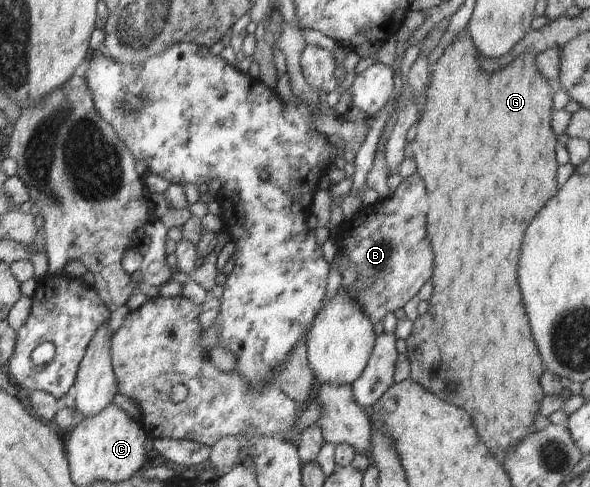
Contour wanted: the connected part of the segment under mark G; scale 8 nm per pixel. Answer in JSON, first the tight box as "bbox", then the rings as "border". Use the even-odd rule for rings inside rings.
{"bbox":[406,30,559,459],"border":[[[464,30],[458,34],[435,63],[430,64],[431,78],[426,91],[426,108],[420,120],[415,124],[417,132],[412,141],[413,159],[429,193],[431,209],[429,209],[429,219],[427,219],[427,233],[429,233],[433,255],[435,255],[435,267],[433,267],[433,277],[431,277],[435,291],[428,301],[427,312],[413,321],[412,332],[406,339],[406,356],[410,361],[410,380],[422,385],[443,401],[463,407],[471,415],[479,439],[487,445],[487,449],[495,458],[500,459],[509,448],[512,448],[513,444],[528,436],[528,433],[536,431],[533,421],[535,415],[540,413],[540,405],[546,394],[539,383],[541,373],[543,373],[543,363],[537,353],[537,347],[535,347],[535,341],[529,329],[529,321],[525,317],[521,291],[517,285],[517,259],[521,253],[521,239],[525,235],[527,225],[539,213],[539,209],[557,193],[557,181],[555,181],[557,167],[559,167],[555,161],[555,141],[557,141],[555,137],[557,135],[551,129],[551,111],[554,110],[552,97],[555,87],[540,74],[535,52],[520,53],[508,66],[495,73],[487,73],[481,69],[478,53],[473,40]]]}

